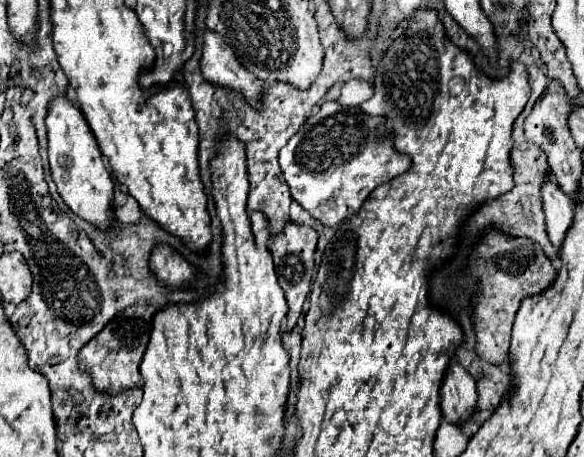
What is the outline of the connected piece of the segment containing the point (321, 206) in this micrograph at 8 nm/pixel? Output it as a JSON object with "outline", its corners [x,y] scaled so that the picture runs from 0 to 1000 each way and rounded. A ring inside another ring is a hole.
{"outline":[[[557,221],[481,326],[478,361],[498,431],[536,479],[560,497],[580,492],[615,462],[646,405],[697,374],[697,344],[673,326],[666,300],[649,304],[642,295],[642,278],[656,269],[656,256],[635,256],[615,239]]]}

